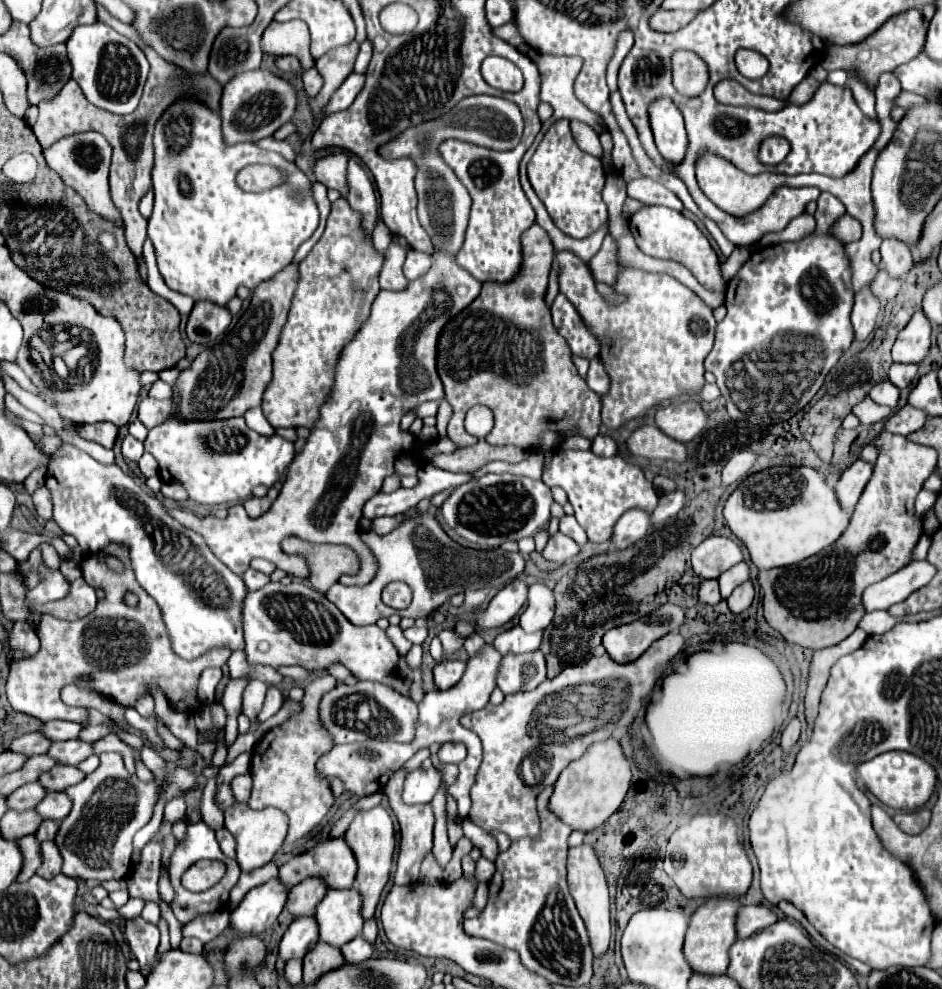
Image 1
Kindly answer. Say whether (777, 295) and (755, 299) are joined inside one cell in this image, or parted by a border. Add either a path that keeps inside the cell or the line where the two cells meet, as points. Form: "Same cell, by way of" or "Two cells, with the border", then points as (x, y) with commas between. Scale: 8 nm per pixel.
Same cell, by way of (766, 290)

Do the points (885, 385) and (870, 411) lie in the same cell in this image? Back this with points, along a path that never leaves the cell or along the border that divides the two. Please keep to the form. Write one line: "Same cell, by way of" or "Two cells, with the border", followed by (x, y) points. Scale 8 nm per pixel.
Two cells, with the border (869, 396), (878, 404), (888, 405), (890, 408), (893, 408), (894, 410)

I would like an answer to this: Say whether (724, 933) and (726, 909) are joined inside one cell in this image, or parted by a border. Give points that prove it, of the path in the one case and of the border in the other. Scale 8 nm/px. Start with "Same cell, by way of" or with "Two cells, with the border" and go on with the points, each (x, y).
Same cell, by way of (719, 919)

